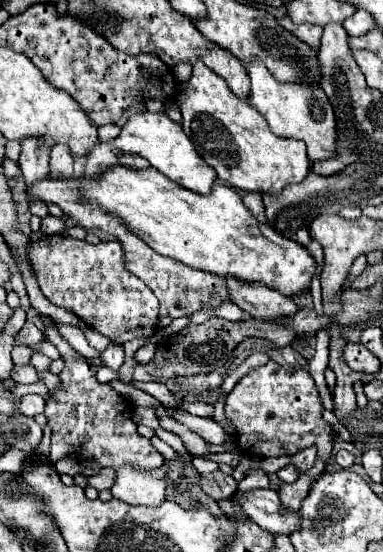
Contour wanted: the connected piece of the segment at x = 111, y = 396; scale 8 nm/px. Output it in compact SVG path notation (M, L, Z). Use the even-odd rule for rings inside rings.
M53 327L45 329L45 339L51 341L57 351L61 353L65 367L59 373L61 389L53 391L53 397L47 401L45 417L49 421L49 427L53 429L51 437L51 451L47 455L47 461L55 465L63 457L91 457L99 461L103 467L121 467L121 465L133 465L137 469L155 469L163 465L163 455L151 445L149 439L141 437L137 433L137 425L131 419L131 405L125 397L121 397L117 391L111 389L109 383L99 383L95 379L97 367L87 363L85 357L81 357Z

